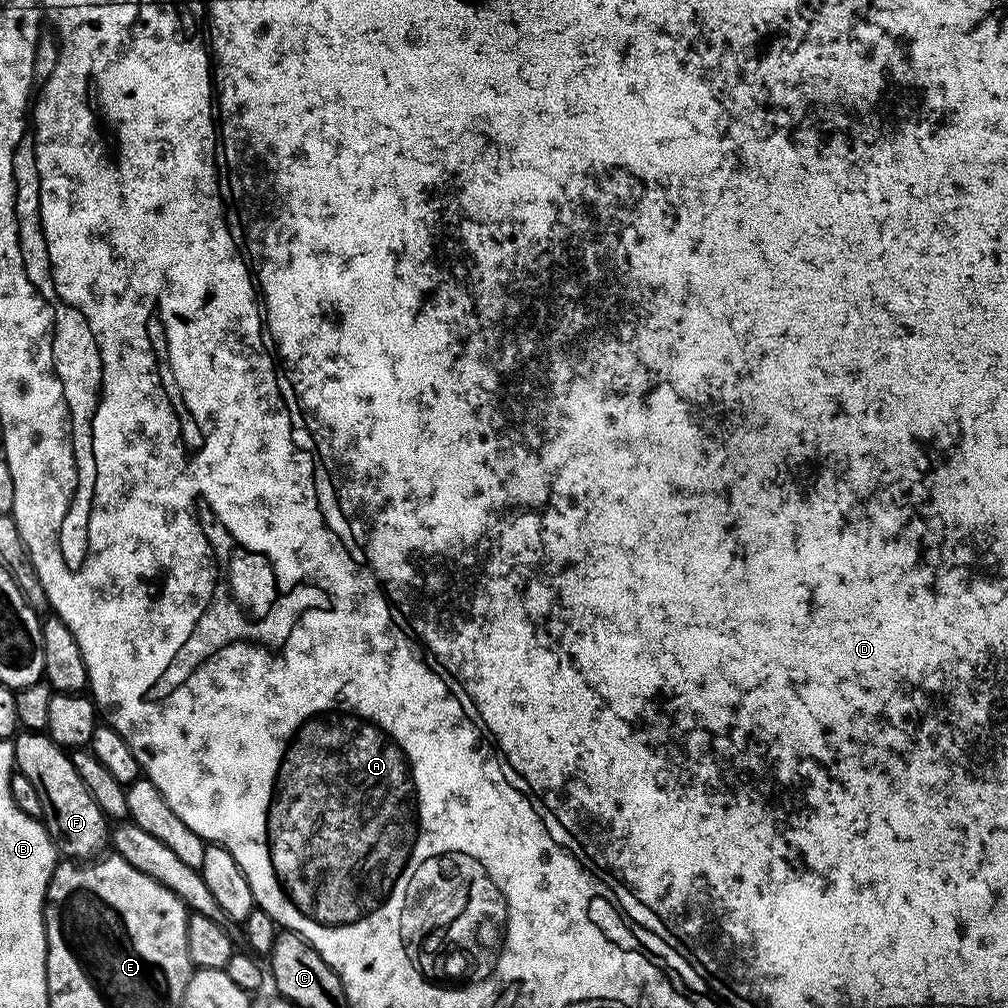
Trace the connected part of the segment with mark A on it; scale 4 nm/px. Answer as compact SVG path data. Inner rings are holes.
M328 704L328 708L316 708L316 712L308 712L308 716L300 716L300 724L284 736L284 748L280 748L280 760L276 760L276 768L272 768L272 784L268 784L268 804L264 804L264 852L256 852L256 856L268 856L268 868L272 868L272 880L276 880L276 888L280 888L280 896L304 916L304 920L312 920L312 924L320 924L320 928L356 928L356 924L364 924L364 920L372 920L376 912L384 912L388 908L388 900L396 896L396 884L404 888L404 892L424 892L420 884L416 884L416 848L420 848L420 836L424 836L424 800L420 800L420 780L416 780L416 760L412 760L412 752L400 744L400 736L392 732L392 728L384 728L376 716L364 716L360 708L344 708L344 704Z

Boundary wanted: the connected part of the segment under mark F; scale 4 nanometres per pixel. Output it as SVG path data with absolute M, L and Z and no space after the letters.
M21 731L14 743L15 767L19 775L21 772L28 779L29 786L36 791L36 800L40 803L39 815L53 844L63 855L64 852L68 855L65 857L76 862L88 862L99 857L109 843L110 824L104 811L93 802L82 778L78 778L78 770L74 770L71 755L44 732Z

